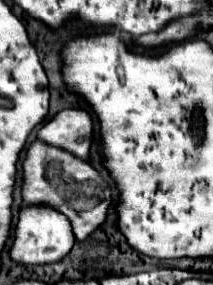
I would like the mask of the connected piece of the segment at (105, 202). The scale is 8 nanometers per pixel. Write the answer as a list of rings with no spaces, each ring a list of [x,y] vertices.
[[[32,142],[26,150],[26,158],[22,162],[22,176],[24,204],[46,204],[62,212],[70,220],[74,238],[78,242],[90,236],[104,222],[106,212],[112,204],[112,184],[106,182],[98,170],[94,170],[86,160],[80,160],[44,142]]]

